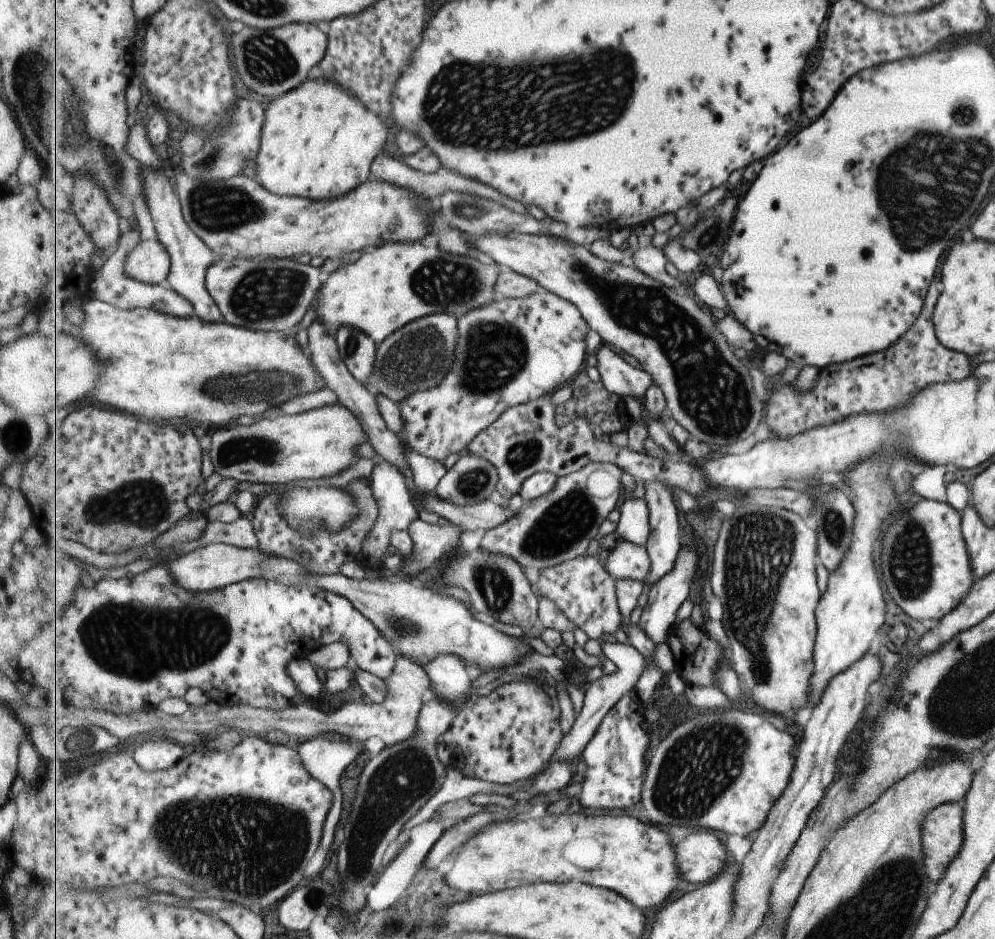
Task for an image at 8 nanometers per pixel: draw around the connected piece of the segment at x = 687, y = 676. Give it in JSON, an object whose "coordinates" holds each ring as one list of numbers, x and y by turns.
{"coordinates":[[690,618,677,620,674,630,670,634,668,642,677,663,676,672,680,678,690,685,697,685,705,689,713,687,713,674,723,658,723,650,717,642,713,642,704,631,704,628,693,624]]}

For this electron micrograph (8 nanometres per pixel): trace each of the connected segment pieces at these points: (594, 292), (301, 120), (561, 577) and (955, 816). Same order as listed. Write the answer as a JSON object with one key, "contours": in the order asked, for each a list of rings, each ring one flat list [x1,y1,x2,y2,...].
{"contours":[[[495,231,486,235,469,235,466,238,475,249,496,260,501,267,512,268,519,274,536,280,541,287,575,303,584,313,585,320,593,331,598,332,605,343,617,346,621,352,630,354,643,362,643,369,652,374,665,393,668,411,674,421,680,422,693,438,711,444,719,450,735,442,751,438,765,420,765,404,753,392,754,380,749,374,749,360,735,356,733,348,717,328,715,318,703,306,699,306,695,293,690,290,673,290,661,281,650,277,635,266,614,263,595,256,586,246,571,244,556,235,539,233,503,233]],[[317,74,299,88,266,104,266,121,262,130,263,142,255,162,259,182,272,193,289,196,307,196,315,200,343,196,371,176,371,162,381,154,391,134,389,126,375,112,365,108,357,96,345,92,335,81,321,80]],[[580,556,559,566,540,570,531,583,539,596,550,598,570,621,600,643,612,639,615,630,625,626,624,616,619,608,616,580,601,564,597,556]],[[942,804,939,807,932,808,924,816,923,830,920,834,920,847,924,855,924,871,926,877,931,882,941,876,945,867,948,867,949,861,956,855,962,841,962,808,957,804]]]}

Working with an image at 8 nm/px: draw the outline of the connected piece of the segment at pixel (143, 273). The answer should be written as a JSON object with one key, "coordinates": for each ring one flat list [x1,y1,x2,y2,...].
{"coordinates":[[158,237,139,241,123,262,126,276,147,284,165,282,171,269,169,251]]}

